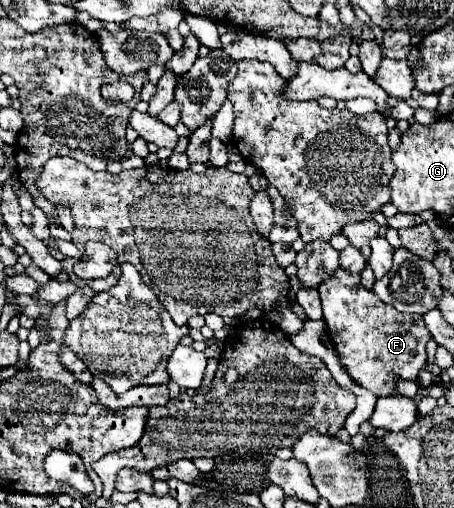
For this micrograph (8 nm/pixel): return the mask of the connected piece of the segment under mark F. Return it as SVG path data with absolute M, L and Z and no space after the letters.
M337 269L331 279L323 281L319 293L327 333L341 365L357 385L373 391L377 397L387 397L397 389L397 379L415 379L427 361L425 345L431 339L421 315L395 311L395 307L375 297L373 291L367 291L359 275L349 275L343 269Z

